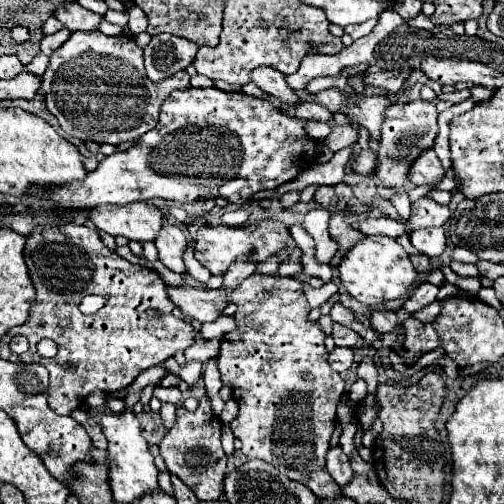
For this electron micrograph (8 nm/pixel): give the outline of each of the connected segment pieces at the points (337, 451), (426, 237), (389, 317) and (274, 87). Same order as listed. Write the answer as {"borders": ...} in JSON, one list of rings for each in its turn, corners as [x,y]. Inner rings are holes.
{"borders":[[[[339,446],[331,448],[327,452],[327,470],[339,486],[345,486],[345,484],[349,484],[349,480],[353,480],[353,470],[349,466],[349,458],[343,454],[343,450]]],[[[421,228],[409,234],[411,244],[425,256],[437,258],[445,250],[445,230],[439,228]]],[[[381,308],[379,312],[375,310],[373,316],[371,316],[371,326],[373,326],[375,330],[379,330],[381,334],[391,334],[400,324],[399,314],[397,314],[395,310],[385,310],[385,308]]],[[[253,68],[251,72],[251,82],[255,82],[261,90],[271,92],[273,96],[277,96],[283,102],[297,102],[297,94],[285,84],[285,78],[281,76],[281,72],[277,72],[275,68]]]]}

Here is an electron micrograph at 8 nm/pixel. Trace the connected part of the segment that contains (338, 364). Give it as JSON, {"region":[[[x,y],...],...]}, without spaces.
{"region":[[[335,346],[329,352],[329,364],[335,372],[343,374],[345,370],[349,370],[353,366],[353,348],[345,348],[345,346]]]}

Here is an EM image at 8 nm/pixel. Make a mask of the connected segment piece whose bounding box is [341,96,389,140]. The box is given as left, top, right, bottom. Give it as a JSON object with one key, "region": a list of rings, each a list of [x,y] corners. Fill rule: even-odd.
{"region":[[[385,96],[381,98],[359,98],[359,100],[349,100],[345,108],[341,108],[343,114],[349,116],[349,122],[359,122],[365,126],[371,134],[373,140],[381,136],[381,120],[385,120],[385,108],[389,108],[389,100]]]}

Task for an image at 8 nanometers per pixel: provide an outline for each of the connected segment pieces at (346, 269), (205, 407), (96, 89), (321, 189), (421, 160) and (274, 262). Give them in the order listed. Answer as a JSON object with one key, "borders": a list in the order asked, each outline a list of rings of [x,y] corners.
{"borders":[[[[365,236],[339,262],[339,278],[347,292],[367,306],[383,306],[391,300],[407,298],[417,290],[417,272],[409,254],[389,236]]],[[[203,396],[199,408],[189,412],[187,408],[177,408],[175,426],[163,436],[159,450],[167,464],[167,470],[179,476],[199,500],[217,500],[223,496],[223,480],[227,474],[227,456],[221,448],[221,426],[223,422],[213,414],[211,400]]],[[[93,30],[73,32],[69,40],[53,52],[41,82],[47,110],[59,120],[65,134],[83,142],[121,144],[137,140],[155,128],[161,104],[171,92],[189,88],[189,74],[183,70],[155,84],[145,76],[143,50],[131,36],[105,36]]],[[[323,184],[323,186],[317,186],[313,200],[319,202],[319,204],[323,204],[323,206],[331,206],[331,204],[335,204],[335,202],[337,202],[337,196],[335,196],[333,186],[325,186],[325,184]]],[[[427,148],[425,152],[421,152],[421,156],[417,156],[417,160],[409,166],[409,180],[415,186],[421,184],[437,184],[443,178],[443,168],[439,158],[435,156],[433,148]]],[[[275,257],[267,259],[265,262],[256,265],[256,273],[269,275],[278,271],[280,263]]]]}

